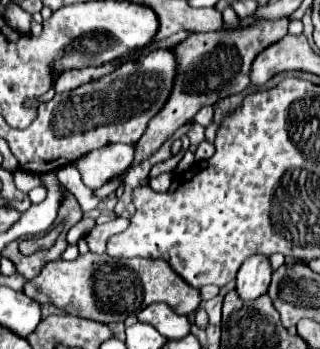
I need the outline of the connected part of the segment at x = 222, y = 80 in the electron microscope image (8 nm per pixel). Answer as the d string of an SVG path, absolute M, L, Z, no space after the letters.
M277 19L277 21L261 21L257 25L251 25L249 29L239 31L211 31L211 33L193 33L187 39L183 39L175 47L175 55L179 61L179 75L175 89L165 103L165 109L153 121L149 123L149 129L145 131L145 137L137 143L135 151L135 163L147 159L151 153L155 153L165 139L169 139L183 123L187 123L201 107L215 105L219 99L241 93L249 85L249 71L255 57L267 49L269 45L277 43L287 35L287 23L289 19Z

